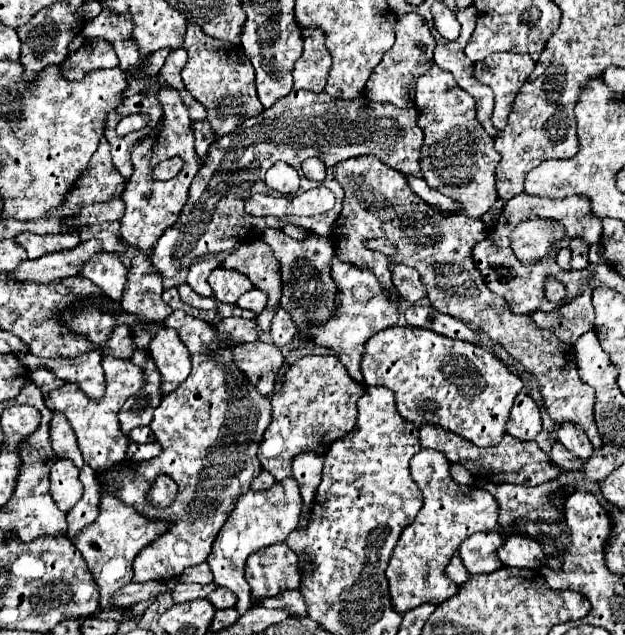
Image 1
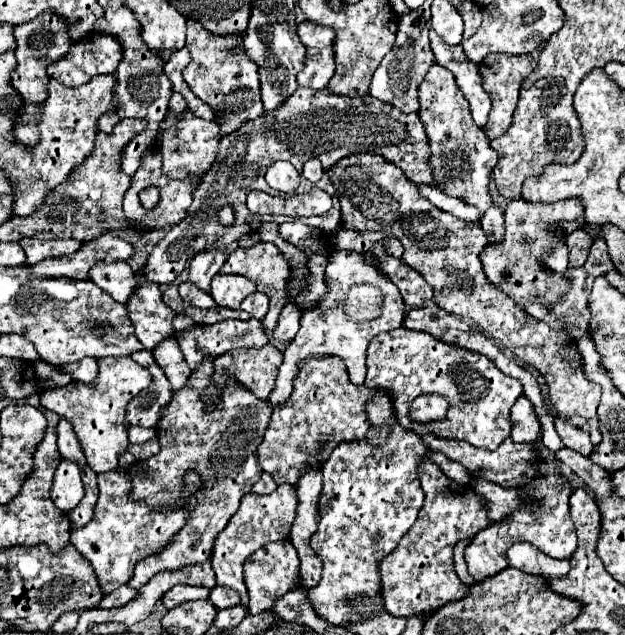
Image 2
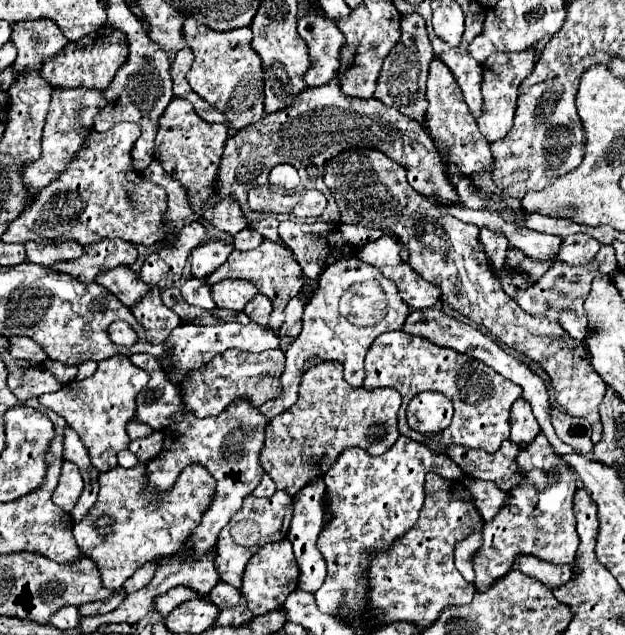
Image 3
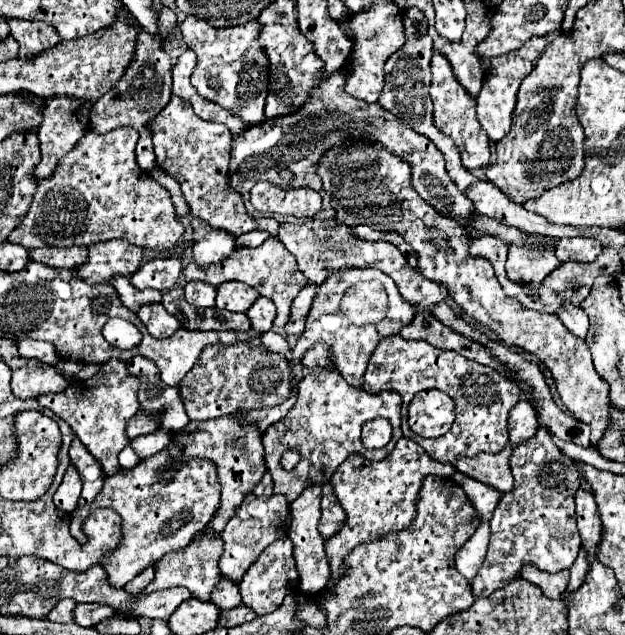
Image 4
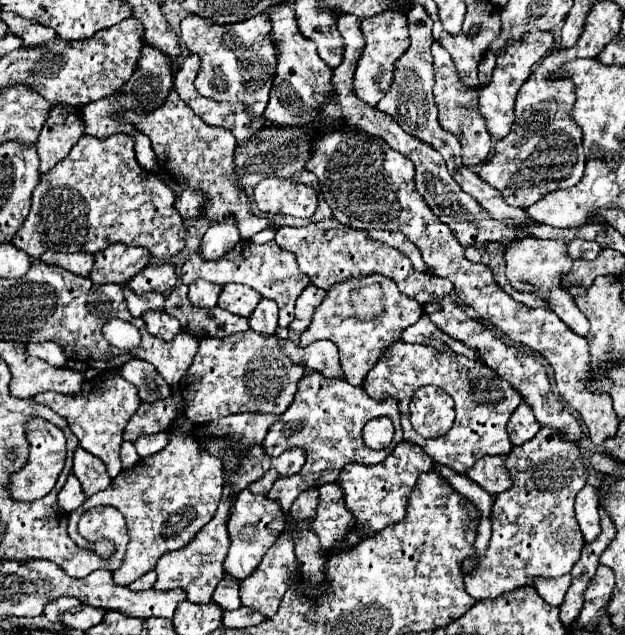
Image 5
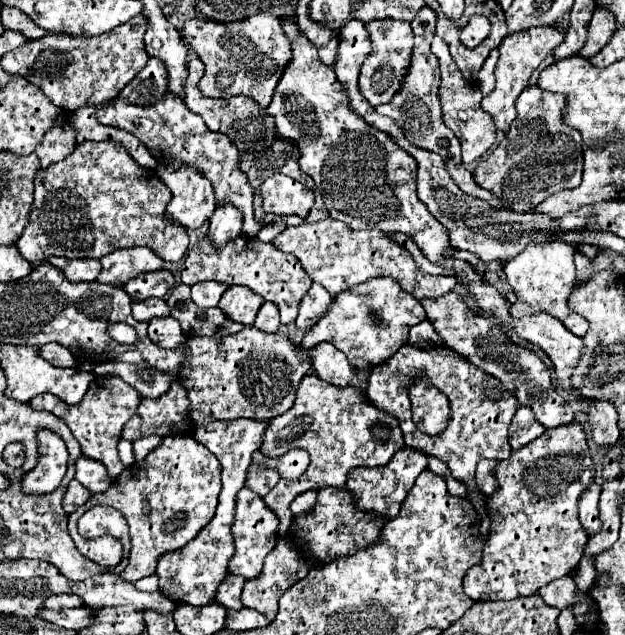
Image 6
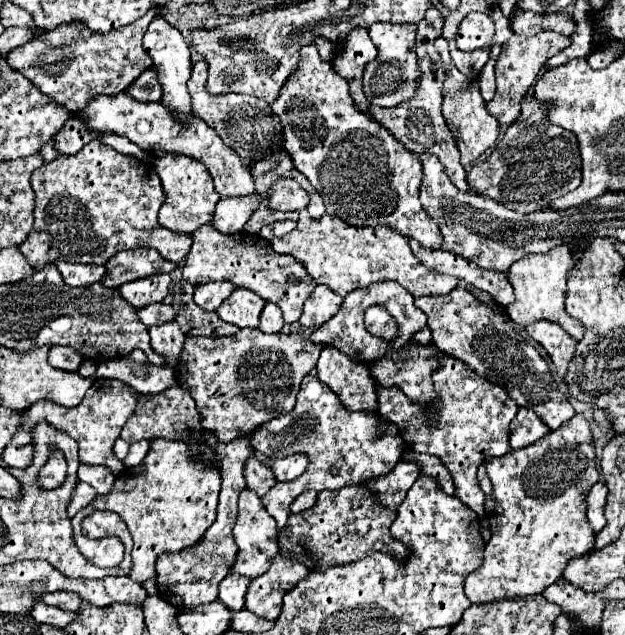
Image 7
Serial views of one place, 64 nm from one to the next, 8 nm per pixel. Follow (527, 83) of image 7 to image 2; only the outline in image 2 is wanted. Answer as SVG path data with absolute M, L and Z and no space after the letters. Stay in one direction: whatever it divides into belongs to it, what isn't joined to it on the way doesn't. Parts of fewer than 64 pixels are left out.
M492 54L488 58L484 58L478 66L482 82L484 82L484 90L490 94L492 98L492 110L488 116L488 126L484 128L488 138L494 140L498 136L502 136L506 132L506 128L512 122L512 112L516 108L518 102L518 92L522 82L528 78L528 74L536 68L536 62L530 54L520 54L520 56L512 56L512 54Z

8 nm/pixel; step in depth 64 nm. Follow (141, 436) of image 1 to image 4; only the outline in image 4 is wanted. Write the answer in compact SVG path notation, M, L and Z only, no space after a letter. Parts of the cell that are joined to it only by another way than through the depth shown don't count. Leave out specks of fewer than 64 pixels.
M142 410L126 426L126 434L130 440L134 440L136 436L142 436L142 434L156 432L156 430L158 430L158 420L154 416L146 416Z

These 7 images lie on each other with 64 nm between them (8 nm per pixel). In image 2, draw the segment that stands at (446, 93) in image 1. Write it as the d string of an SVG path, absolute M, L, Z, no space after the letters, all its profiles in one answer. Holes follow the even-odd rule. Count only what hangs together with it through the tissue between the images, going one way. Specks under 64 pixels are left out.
M434 64L418 88L418 100L418 116L426 128L426 136L432 150L428 162L432 164L432 174L436 176L434 186L438 186L448 196L456 196L466 204L476 206L480 212L486 212L492 206L492 194L488 192L488 184L498 156L490 148L486 132L474 124L468 100L464 100L464 94L456 84L454 74ZM462 176L466 178L462 180Z

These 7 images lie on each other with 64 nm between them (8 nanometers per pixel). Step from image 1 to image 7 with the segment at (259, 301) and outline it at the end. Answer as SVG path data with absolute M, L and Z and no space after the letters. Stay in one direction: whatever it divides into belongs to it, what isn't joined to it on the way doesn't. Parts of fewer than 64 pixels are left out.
M266 302L262 314L260 314L260 324L258 324L258 330L266 332L266 334L276 334L280 332L284 326L284 320L282 320L282 312L276 304L272 302Z

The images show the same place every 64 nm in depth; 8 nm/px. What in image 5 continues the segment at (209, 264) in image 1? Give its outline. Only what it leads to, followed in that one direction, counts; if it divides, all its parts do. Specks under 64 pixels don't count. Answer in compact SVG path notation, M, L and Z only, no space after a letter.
M228 218L222 224L212 224L206 230L206 234L202 236L200 248L198 248L198 254L204 260L216 260L216 258L224 256L226 252L232 250L232 246L236 246L240 242L240 234L232 222L234 220Z

